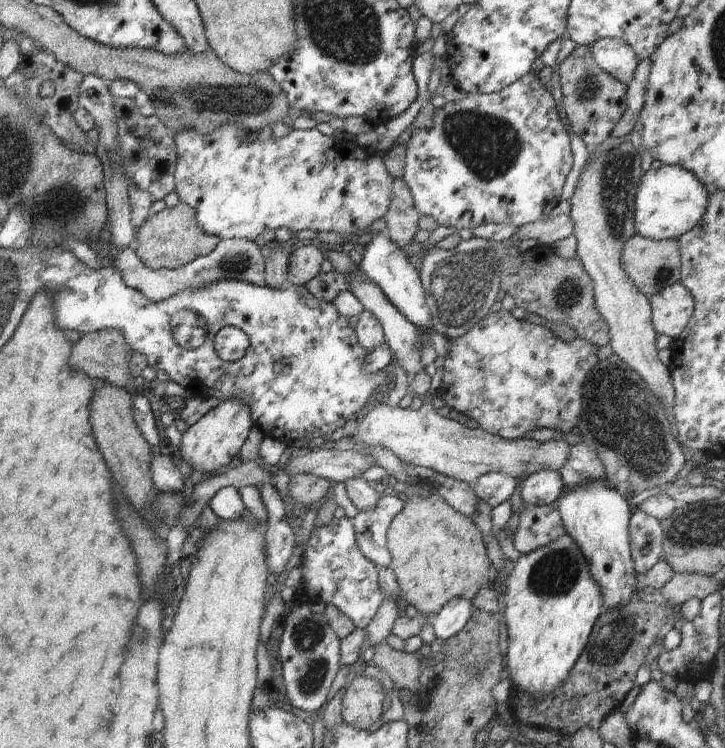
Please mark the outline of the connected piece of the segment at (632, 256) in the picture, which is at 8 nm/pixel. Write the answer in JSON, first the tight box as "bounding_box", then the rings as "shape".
{"bounding_box":[621,234,681,298],"shape":[[[634,234],[624,245],[621,256],[621,267],[626,271],[634,286],[643,295],[650,298],[663,288],[679,282],[681,273],[679,242],[677,239],[655,241]]]}

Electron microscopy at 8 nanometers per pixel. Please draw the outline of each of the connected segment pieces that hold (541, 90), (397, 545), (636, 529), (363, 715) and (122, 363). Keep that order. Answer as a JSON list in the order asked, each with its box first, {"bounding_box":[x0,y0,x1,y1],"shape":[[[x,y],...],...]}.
[{"bounding_box":[402,70,573,231],"shape":[[[532,70],[520,80],[509,84],[501,91],[490,94],[472,93],[462,100],[456,102],[450,101],[442,108],[435,109],[433,116],[432,121],[430,121],[427,127],[412,131],[411,137],[406,144],[405,171],[402,175],[402,179],[404,179],[404,182],[412,193],[414,208],[421,216],[432,216],[439,226],[452,226],[457,231],[460,231],[462,228],[473,230],[488,223],[507,224],[517,229],[542,218],[544,208],[550,202],[557,203],[560,200],[562,186],[564,186],[564,181],[572,168],[573,162],[570,139],[562,121],[560,121],[560,117],[558,117],[554,97],[551,96],[551,92],[546,89],[544,83],[540,81],[538,75]]]},{"bounding_box":[387,495,493,615],"shape":[[[438,495],[428,498],[417,496],[406,498],[405,507],[390,523],[387,547],[391,554],[389,568],[398,579],[402,603],[411,604],[418,613],[435,615],[450,599],[456,597],[472,600],[486,582],[493,580],[492,566],[481,530],[467,516],[454,510]]]},{"bounding_box":[629,509,664,577],"shape":[[[634,509],[629,522],[629,537],[635,571],[640,577],[661,559],[664,531],[659,520]]]},{"bounding_box":[343,677,387,731],"shape":[[[356,677],[343,690],[343,722],[358,730],[367,731],[374,722],[380,720],[380,715],[384,712],[387,690],[387,685],[381,679]]]},{"bounding_box":[68,329,135,391],"shape":[[[102,329],[84,335],[71,348],[68,364],[74,370],[81,370],[94,382],[113,384],[128,391],[135,391],[134,377],[128,368],[128,354],[132,348],[128,346],[122,331],[118,329]]]}]

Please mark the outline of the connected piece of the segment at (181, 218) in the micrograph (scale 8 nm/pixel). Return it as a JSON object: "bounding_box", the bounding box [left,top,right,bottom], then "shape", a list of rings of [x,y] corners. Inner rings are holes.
{"bounding_box":[135,202,222,270],"shape":[[[182,202],[169,209],[166,207],[155,215],[149,216],[140,228],[136,229],[135,253],[152,270],[177,269],[190,261],[211,253],[222,240],[219,236],[206,234],[197,223],[195,210]]]}

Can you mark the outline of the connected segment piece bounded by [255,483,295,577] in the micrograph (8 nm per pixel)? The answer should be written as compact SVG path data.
M270 484L255 486L267 510L265 530L265 555L269 571L279 577L285 570L288 558L294 550L294 534L285 517L284 500Z

